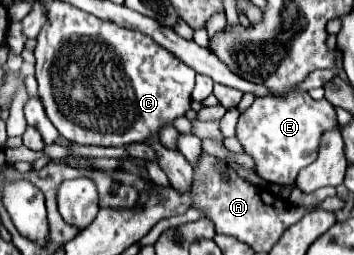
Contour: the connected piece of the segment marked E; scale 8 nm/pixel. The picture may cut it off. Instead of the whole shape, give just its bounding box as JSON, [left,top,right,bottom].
[236,92,336,184]

